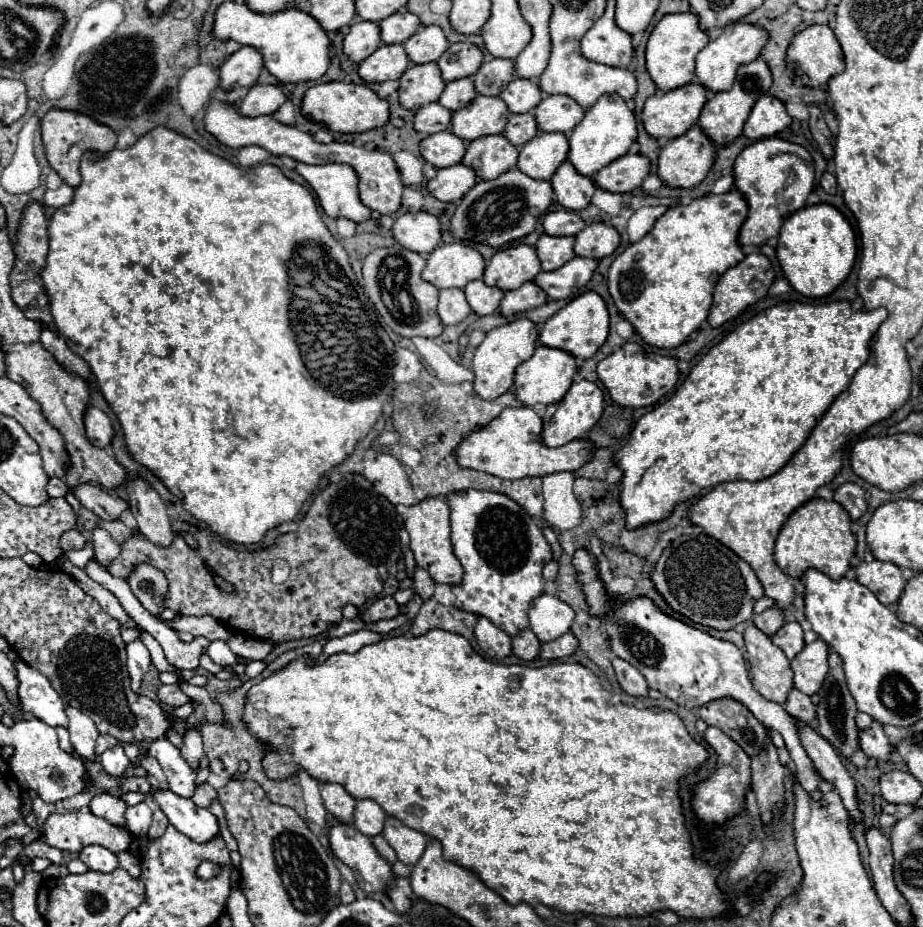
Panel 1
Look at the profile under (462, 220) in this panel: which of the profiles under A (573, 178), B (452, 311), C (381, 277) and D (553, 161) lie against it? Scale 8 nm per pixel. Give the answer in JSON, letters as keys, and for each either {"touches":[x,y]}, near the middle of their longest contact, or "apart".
{"A":{"touches":[552,191]},"B":"apart","C":"apart","D":{"touches":[530,176]}}

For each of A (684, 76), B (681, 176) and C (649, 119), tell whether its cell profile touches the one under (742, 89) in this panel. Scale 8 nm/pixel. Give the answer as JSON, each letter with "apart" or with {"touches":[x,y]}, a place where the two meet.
{"A":"apart","B":{"touches":[705,135]},"C":{"touches":[701,109]}}

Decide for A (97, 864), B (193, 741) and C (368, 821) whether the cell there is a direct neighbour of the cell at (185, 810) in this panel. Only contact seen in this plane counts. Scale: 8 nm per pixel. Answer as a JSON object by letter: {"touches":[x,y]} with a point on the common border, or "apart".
{"A":"apart","B":"apart","C":"apart"}

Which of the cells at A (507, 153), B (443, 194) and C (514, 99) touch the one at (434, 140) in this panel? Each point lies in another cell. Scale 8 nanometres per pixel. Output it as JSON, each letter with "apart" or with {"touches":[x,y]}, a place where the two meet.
{"A":{"touches":[465,152]},"B":{"touches":[449,166]},"C":"apart"}

